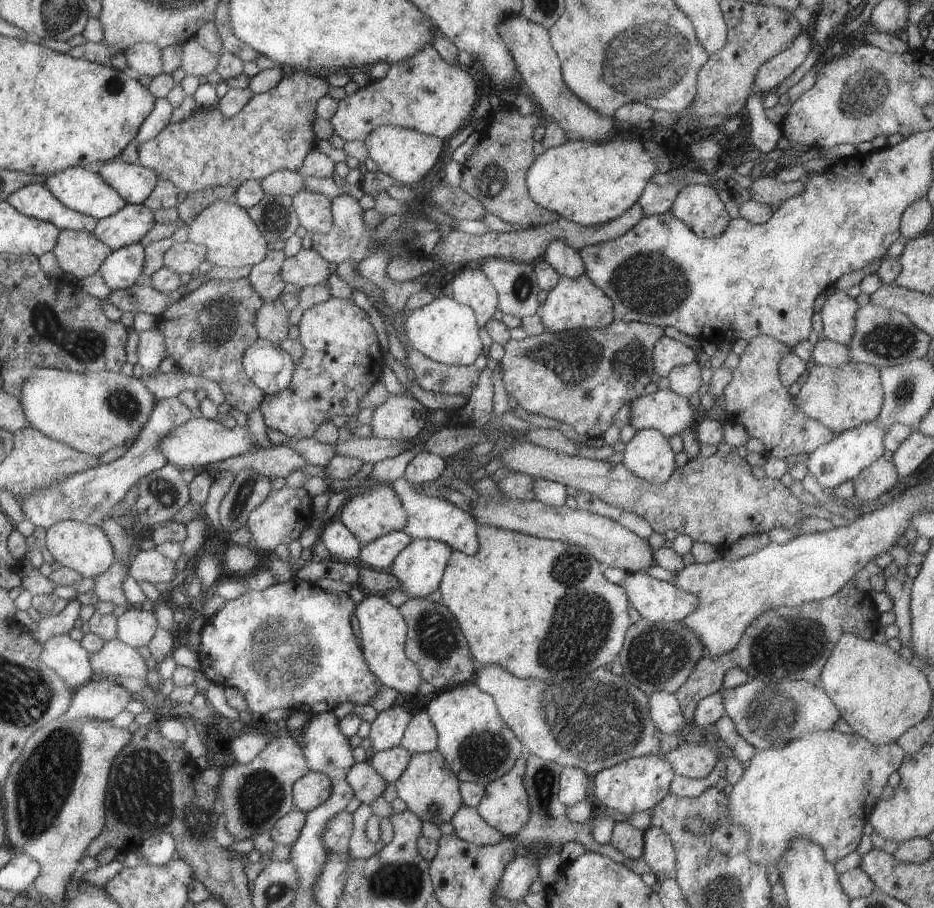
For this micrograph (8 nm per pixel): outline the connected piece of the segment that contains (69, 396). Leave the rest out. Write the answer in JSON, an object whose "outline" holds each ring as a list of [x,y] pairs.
{"outline":[[[53,367],[33,370],[30,376],[25,378],[18,402],[21,404],[25,420],[34,430],[49,436],[51,440],[67,444],[77,452],[95,457],[115,450],[125,442],[133,442],[147,424],[155,404],[153,394],[145,388],[140,379],[109,371],[75,373]]]}

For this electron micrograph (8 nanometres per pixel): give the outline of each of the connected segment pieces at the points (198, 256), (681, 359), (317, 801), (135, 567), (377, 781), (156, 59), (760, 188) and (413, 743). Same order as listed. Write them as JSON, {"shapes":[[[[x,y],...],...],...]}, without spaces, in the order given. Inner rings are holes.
{"shapes":[[[[183,242],[174,244],[163,254],[164,266],[177,275],[191,273],[205,261],[205,246]]],[[[664,335],[653,346],[651,355],[654,374],[662,378],[667,378],[673,368],[693,363],[696,358],[691,348]]],[[[307,772],[291,786],[294,809],[307,813],[329,799],[331,782],[323,773]]],[[[151,548],[147,551],[139,551],[128,568],[128,576],[136,582],[146,581],[151,585],[167,583],[175,576],[176,562],[164,558],[159,552]]],[[[367,761],[353,764],[347,770],[345,780],[355,799],[365,805],[369,805],[373,800],[381,796],[388,785]]],[[[138,43],[129,46],[123,53],[129,73],[147,75],[151,78],[162,73],[161,49],[151,43]]],[[[761,175],[752,181],[749,188],[750,200],[760,204],[771,205],[783,203],[785,200],[798,196],[803,189],[803,181],[781,182],[774,178],[774,175]]],[[[417,712],[405,728],[400,747],[409,754],[425,754],[436,750],[437,742],[437,732],[427,712]]]]}

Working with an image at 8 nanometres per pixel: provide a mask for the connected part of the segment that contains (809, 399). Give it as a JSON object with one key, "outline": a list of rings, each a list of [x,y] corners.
{"outline":[[[849,362],[839,368],[828,368],[813,363],[808,371],[807,380],[793,397],[795,407],[807,418],[823,424],[834,435],[878,418],[883,402],[883,388],[875,366]]]}

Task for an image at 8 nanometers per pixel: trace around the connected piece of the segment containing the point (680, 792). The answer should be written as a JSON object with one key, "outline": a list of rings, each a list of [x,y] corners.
{"outline":[[[717,758],[715,768],[713,768],[713,771],[709,772],[709,775],[705,776],[705,778],[691,779],[674,775],[670,782],[668,793],[675,794],[675,796],[679,796],[680,798],[697,798],[701,792],[705,791],[705,788],[715,786],[719,778],[725,776],[725,772],[726,767],[723,758]]]}

